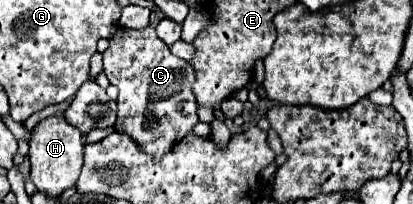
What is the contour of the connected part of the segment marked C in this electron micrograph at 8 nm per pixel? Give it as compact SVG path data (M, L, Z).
M119 28L103 54L103 72L107 74L109 82L119 88L115 130L135 138L143 152L155 156L155 160L159 160L159 156L163 156L163 152L171 148L175 140L187 136L195 122L199 122L197 102L191 92L195 82L193 68L189 62L171 56L169 46L159 40L155 28Z

